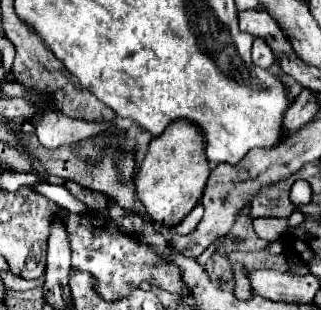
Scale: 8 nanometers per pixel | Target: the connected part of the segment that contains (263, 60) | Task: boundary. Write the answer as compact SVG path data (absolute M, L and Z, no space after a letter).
M255 38L255 42L253 42L253 64L259 68L269 68L273 64L273 58L275 56L273 56L271 48L267 46L267 42L261 38Z

